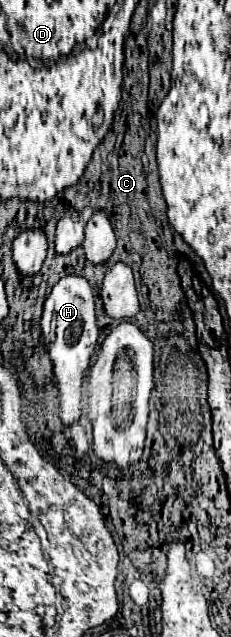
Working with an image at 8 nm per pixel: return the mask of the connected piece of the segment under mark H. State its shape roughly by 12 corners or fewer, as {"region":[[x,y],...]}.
{"region":[[54,284],[42,312],[60,420],[80,418],[82,378],[98,342],[92,286]]}

